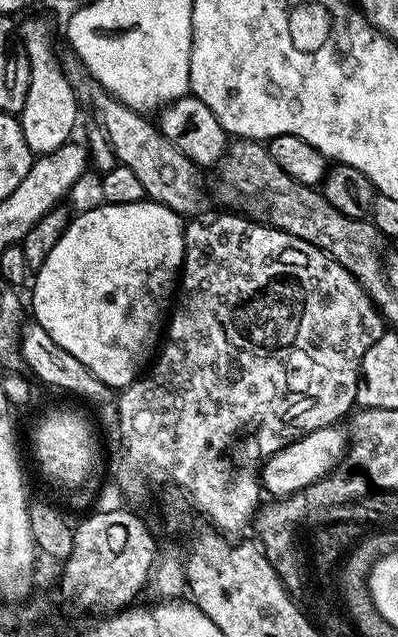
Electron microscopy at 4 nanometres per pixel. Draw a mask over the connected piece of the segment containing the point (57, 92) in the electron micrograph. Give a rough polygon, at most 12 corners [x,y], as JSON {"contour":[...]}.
{"contour":[[51,24],[18,31],[30,62],[19,121],[33,155],[69,143],[80,101]]}

